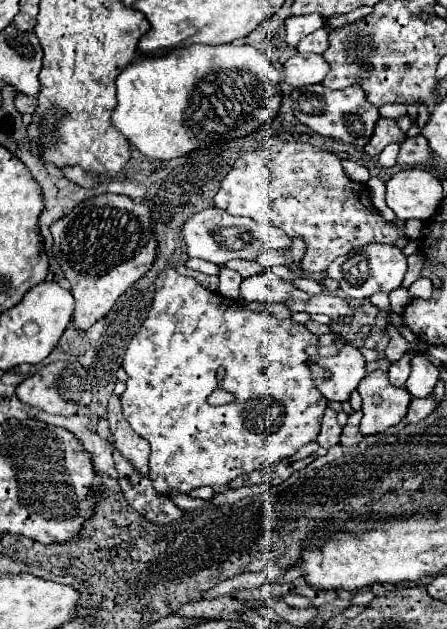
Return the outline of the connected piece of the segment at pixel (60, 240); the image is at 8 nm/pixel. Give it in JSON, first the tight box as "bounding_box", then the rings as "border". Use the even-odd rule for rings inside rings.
{"bounding_box":[51,193,157,331],"border":[[[103,193],[79,203],[69,215],[53,223],[51,233],[55,241],[53,253],[75,297],[73,323],[83,331],[103,319],[115,301],[149,271],[157,257],[151,211],[125,195]]]}

